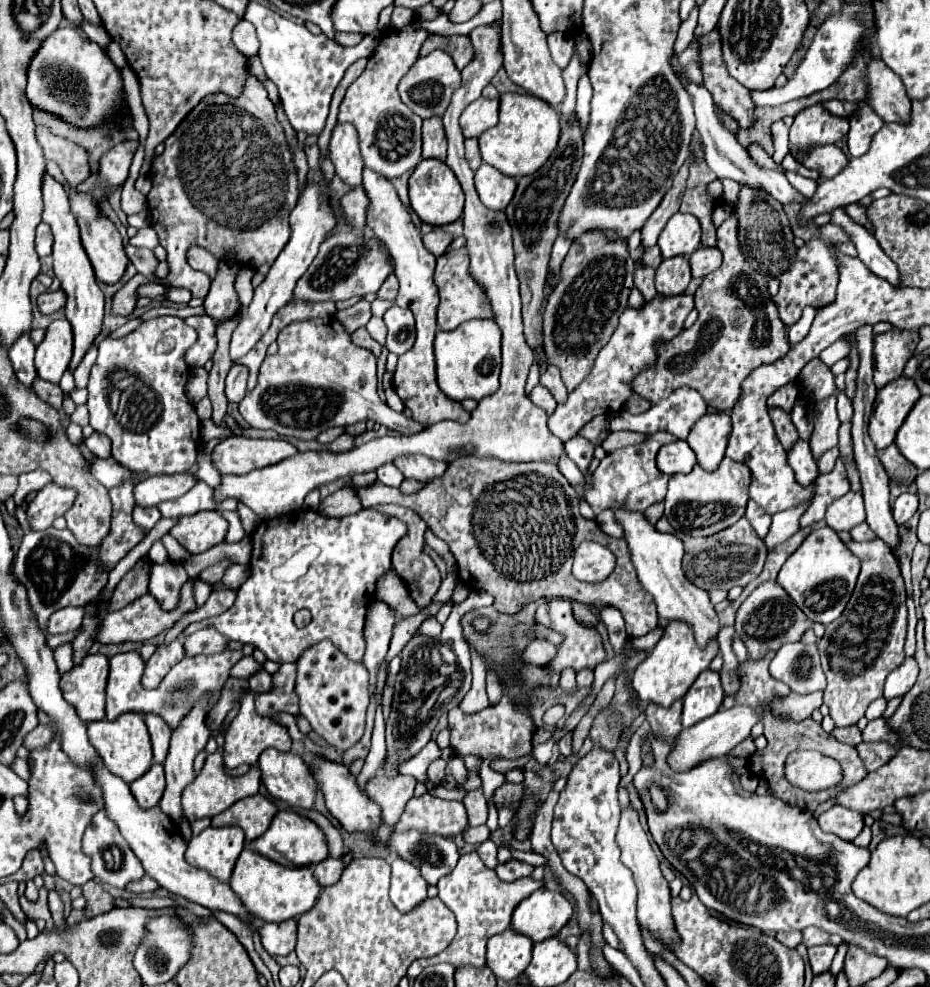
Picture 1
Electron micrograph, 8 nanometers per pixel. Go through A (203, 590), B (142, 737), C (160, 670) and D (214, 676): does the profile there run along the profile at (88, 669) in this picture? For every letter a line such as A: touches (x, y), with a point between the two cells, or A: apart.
A: apart
B: touches (96, 720)
C: apart
D: touches (105, 688)

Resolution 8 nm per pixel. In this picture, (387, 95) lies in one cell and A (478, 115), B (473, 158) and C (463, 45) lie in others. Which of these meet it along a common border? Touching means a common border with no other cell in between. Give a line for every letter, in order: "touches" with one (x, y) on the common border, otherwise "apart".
A: apart
B: apart
C: touches (422, 44)

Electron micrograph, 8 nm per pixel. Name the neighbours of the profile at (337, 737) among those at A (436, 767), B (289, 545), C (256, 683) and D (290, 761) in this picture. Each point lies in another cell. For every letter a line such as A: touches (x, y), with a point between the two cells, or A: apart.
A: apart
B: touches (333, 646)
C: apart
D: apart

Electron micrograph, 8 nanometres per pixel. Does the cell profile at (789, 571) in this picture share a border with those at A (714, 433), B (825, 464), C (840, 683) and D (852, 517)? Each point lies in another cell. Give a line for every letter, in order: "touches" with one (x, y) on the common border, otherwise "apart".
A: apart
B: apart
C: touches (854, 586)
D: touches (832, 528)

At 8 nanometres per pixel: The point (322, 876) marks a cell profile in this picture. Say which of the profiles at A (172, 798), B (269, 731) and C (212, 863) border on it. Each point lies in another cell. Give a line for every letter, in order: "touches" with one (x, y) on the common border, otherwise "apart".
A: apart
B: apart
C: apart

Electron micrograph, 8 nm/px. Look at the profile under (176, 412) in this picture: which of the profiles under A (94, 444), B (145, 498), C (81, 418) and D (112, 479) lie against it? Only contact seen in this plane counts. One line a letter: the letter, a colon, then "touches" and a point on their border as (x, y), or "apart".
A: touches (108, 437)
B: touches (166, 474)
C: touches (88, 413)
D: touches (124, 466)

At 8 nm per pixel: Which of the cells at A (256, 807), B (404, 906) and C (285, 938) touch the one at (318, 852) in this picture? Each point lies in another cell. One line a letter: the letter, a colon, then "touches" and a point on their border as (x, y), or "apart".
A: touches (266, 830)
B: apart
C: apart

